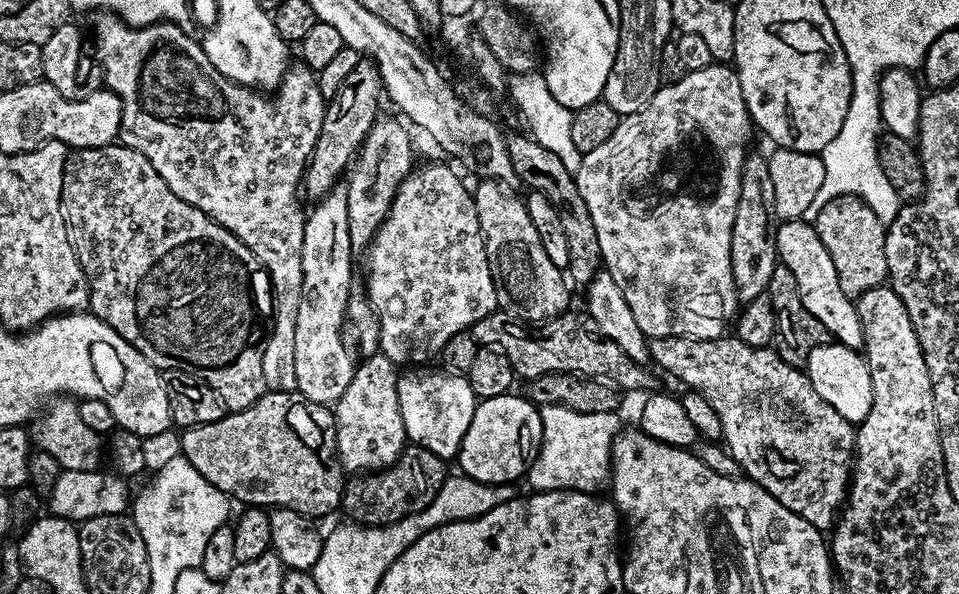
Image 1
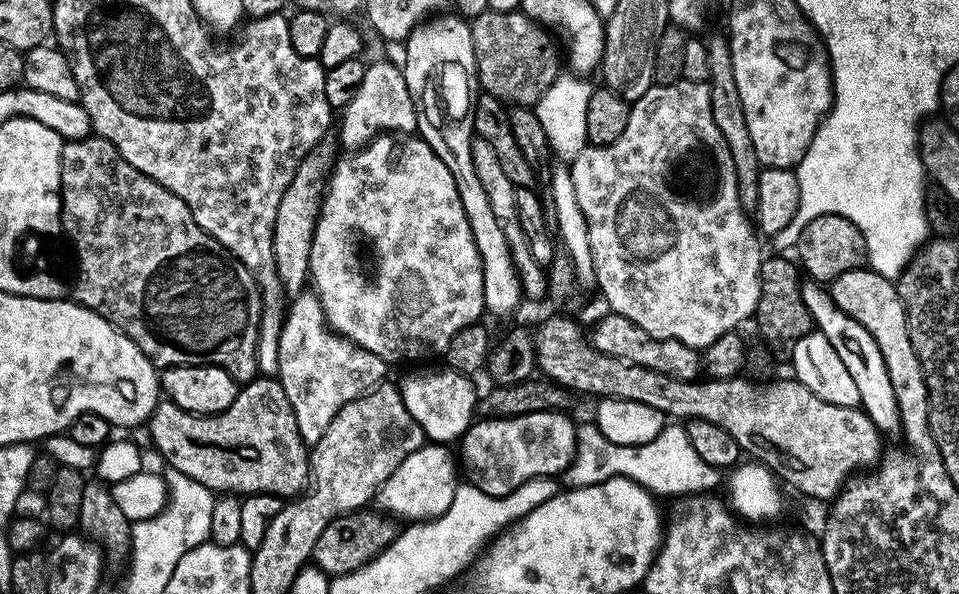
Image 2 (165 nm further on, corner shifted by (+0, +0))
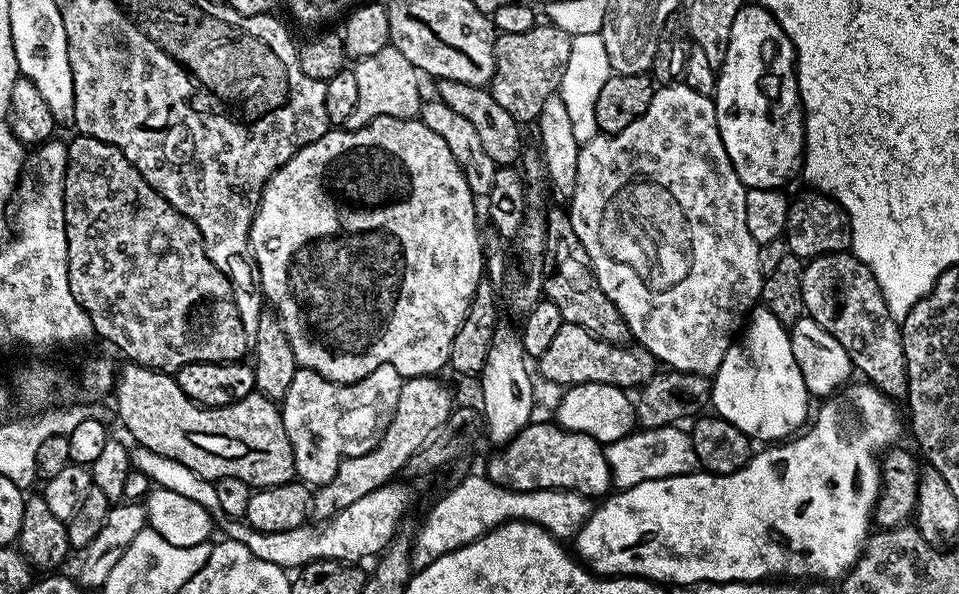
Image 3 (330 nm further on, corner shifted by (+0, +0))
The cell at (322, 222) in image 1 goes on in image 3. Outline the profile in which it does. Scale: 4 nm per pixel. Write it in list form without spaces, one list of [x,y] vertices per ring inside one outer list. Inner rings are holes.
[[[387,366],[374,374],[366,374],[366,378],[353,384],[330,382],[314,370],[297,367],[280,409],[286,434],[290,438],[290,446],[294,452],[296,476],[309,486],[329,484],[334,474],[338,474],[338,466],[344,459],[349,456],[361,456],[377,448],[380,444],[380,433],[392,421],[392,416],[396,412],[398,393],[402,390],[404,382],[405,377]]]

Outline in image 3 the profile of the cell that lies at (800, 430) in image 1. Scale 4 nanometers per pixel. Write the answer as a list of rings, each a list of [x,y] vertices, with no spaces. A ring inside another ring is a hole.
[[[565,324],[558,330],[546,354],[538,357],[540,372],[552,384],[609,384],[615,388],[636,390],[658,372],[658,361],[645,348],[611,344],[591,336],[582,326]]]

